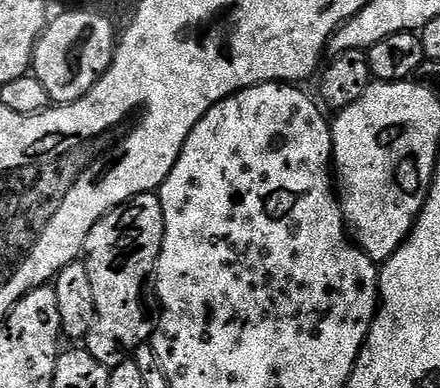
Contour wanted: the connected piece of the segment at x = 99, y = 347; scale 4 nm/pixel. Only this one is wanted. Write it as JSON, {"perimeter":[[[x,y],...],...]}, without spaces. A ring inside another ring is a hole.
{"perimeter":[[[157,193],[138,194],[123,206],[109,210],[88,232],[84,261],[96,296],[98,320],[84,339],[84,349],[100,364],[116,367],[133,359],[134,354],[151,341],[155,323],[146,319],[142,293],[146,281],[155,277],[158,257],[165,238],[164,208]]]}

